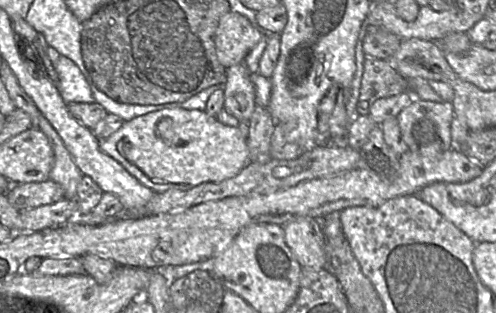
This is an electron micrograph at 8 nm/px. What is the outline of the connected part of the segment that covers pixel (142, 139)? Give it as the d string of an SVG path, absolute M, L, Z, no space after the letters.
M162 109L124 121L111 136L99 139L100 149L119 162L141 184L155 193L189 190L205 182L218 183L236 176L250 161L246 139L240 130L221 124L205 111Z

